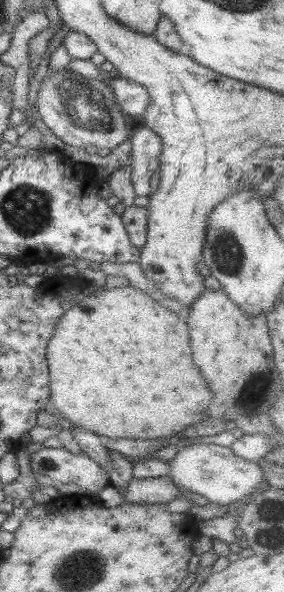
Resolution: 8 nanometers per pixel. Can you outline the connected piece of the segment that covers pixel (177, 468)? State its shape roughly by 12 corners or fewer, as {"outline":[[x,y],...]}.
{"outline":[[217,444],[185,446],[169,461],[177,485],[211,503],[256,495],[257,461]]}

